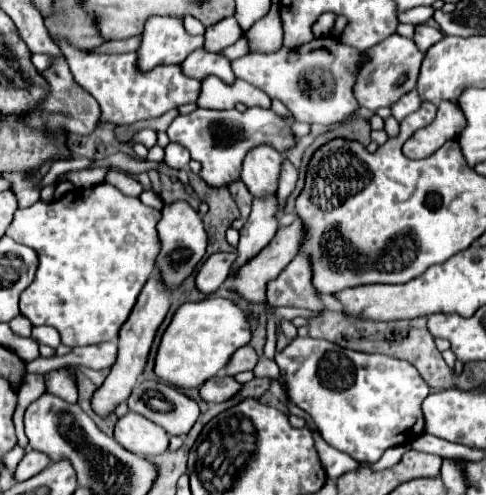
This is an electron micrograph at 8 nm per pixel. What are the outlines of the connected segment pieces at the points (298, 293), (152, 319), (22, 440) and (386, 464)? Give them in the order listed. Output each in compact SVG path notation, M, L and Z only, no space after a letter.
M306 252L296 258L280 272L278 278L266 286L266 298L272 306L298 306L310 310L326 310L318 298L318 290L312 284L312 262Z
M150 278L142 290L142 294L138 296L138 302L128 318L128 322L122 326L120 336L118 336L118 362L112 366L108 378L104 380L104 384L94 392L90 404L92 410L100 416L100 418L108 418L116 406L124 400L128 400L132 388L136 386L136 382L140 380L146 362L148 362L148 354L152 348L152 342L156 338L156 332L162 324L162 320L166 318L166 312L170 308L170 294L166 294L166 290L162 290L162 286L158 286L158 278Z
M27 374L18 390L18 403L13 415L13 422L15 432L20 446L28 448L26 436L24 436L23 417L26 408L36 399L38 399L44 392L45 380L44 376L40 374Z
M410 443L404 444L404 446L393 446L392 448L388 448L381 456L380 460L372 463L369 468L374 471L390 468L397 464L401 460L404 452L409 449L411 449Z

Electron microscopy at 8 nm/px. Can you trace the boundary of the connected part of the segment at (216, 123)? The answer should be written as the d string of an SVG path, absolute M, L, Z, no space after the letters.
M198 108L190 114L178 116L168 128L170 142L184 146L192 160L202 164L200 178L212 188L224 188L236 180L240 180L242 160L244 156L262 144L272 146L280 154L286 154L296 146L296 136L290 130L290 122L282 116L274 114L270 108L248 108L246 112L234 110L206 110Z

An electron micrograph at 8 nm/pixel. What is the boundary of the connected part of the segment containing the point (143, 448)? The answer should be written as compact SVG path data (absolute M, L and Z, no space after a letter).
M128 412L116 422L114 438L122 448L138 456L158 456L168 450L170 440L162 426L134 412Z

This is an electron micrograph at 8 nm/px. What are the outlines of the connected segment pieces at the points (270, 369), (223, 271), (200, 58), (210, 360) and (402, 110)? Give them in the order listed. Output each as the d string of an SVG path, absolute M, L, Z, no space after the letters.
M259 359L253 372L256 377L268 377L277 379L283 390L286 392L286 386L282 380L282 377L280 376L280 370L274 360Z
M218 252L218 254L212 254L204 262L204 266L200 268L200 272L196 276L198 290L202 290L204 294L210 294L216 288L220 288L220 284L232 274L234 258L236 258L234 252Z
M204 48L194 50L182 62L182 70L186 76L196 78L196 80L204 80L206 76L218 76L226 84L234 84L236 80L230 68L230 60L224 54L208 54Z
M206 298L200 302L186 302L176 310L174 320L162 336L154 372L158 378L178 388L200 388L206 380L214 378L250 338L250 322L232 300Z
M412 90L410 94L402 96L402 98L392 106L392 116L394 116L398 122L402 122L408 114L416 112L416 110L420 108L420 104L422 104L422 100L420 100L418 92L416 92L416 90Z

